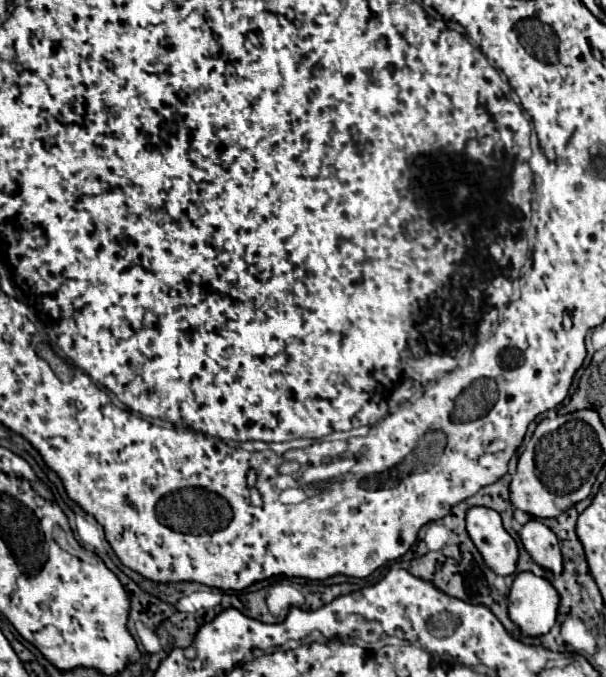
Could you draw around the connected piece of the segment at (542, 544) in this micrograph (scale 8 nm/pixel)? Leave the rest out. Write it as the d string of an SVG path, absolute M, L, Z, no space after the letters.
M529 519L521 529L519 537L523 541L523 547L527 553L545 569L551 569L553 573L561 573L563 563L561 563L561 551L555 533L543 525L537 519Z

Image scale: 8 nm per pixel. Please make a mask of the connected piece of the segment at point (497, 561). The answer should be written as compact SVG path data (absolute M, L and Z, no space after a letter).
M471 507L465 521L467 533L485 563L497 575L513 575L517 563L517 543L505 531L499 513L489 507Z

